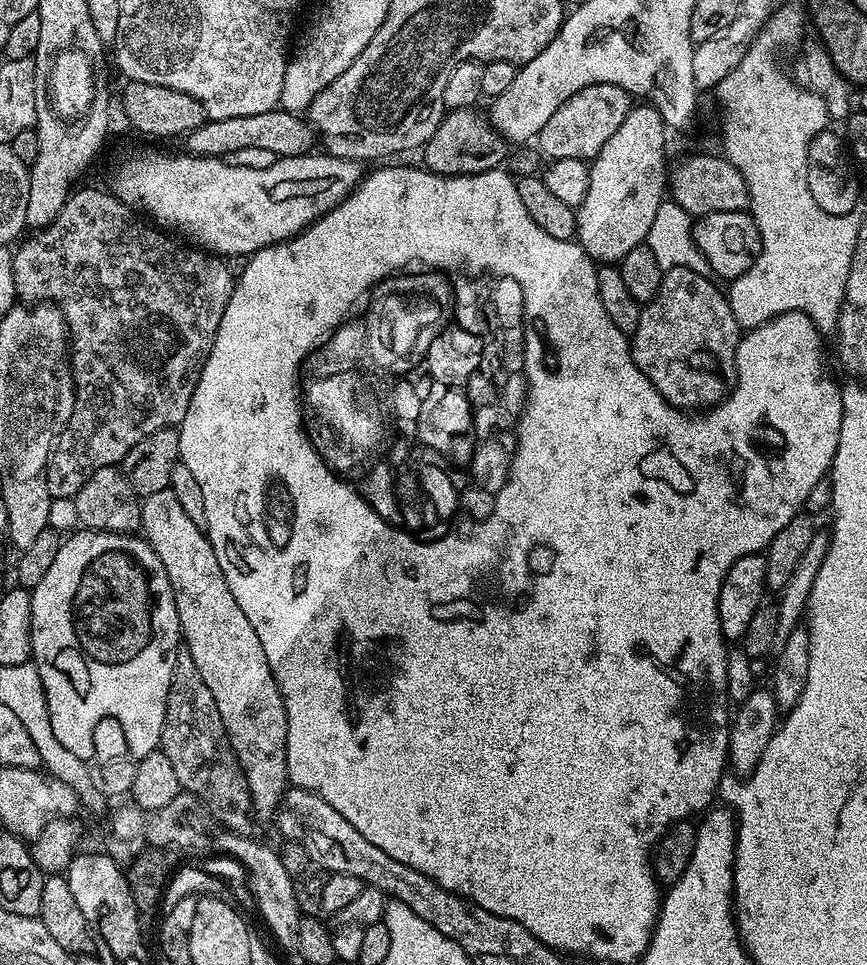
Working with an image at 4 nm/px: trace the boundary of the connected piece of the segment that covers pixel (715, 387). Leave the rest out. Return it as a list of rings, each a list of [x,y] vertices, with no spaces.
[[[668,268],[665,271],[660,288],[656,292],[654,299],[647,301],[641,307],[640,317],[638,318],[638,326],[635,332],[630,336],[630,347],[632,350],[632,360],[638,366],[638,370],[642,374],[646,374],[646,378],[656,389],[658,394],[662,394],[662,398],[673,408],[681,410],[708,410],[720,403],[721,400],[727,399],[729,393],[736,386],[736,347],[740,345],[742,329],[739,322],[734,318],[734,310],[730,310],[730,302],[727,295],[723,291],[720,292],[703,276],[700,272],[695,272],[692,268]]]

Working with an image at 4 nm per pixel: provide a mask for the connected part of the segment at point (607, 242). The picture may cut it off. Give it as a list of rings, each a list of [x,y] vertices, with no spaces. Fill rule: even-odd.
[[[648,102],[637,103],[622,118],[622,126],[606,141],[606,146],[591,161],[588,173],[590,186],[586,186],[586,198],[576,209],[575,239],[583,246],[585,254],[604,266],[615,265],[634,246],[643,243],[648,236],[654,214],[666,199],[666,172],[664,176],[664,132],[666,125],[660,117],[660,109]]]

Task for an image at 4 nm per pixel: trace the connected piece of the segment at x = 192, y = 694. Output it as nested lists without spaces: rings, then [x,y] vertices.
[[[185,648],[176,652],[174,666],[171,670],[170,690],[167,691],[167,704],[166,710],[163,712],[158,746],[173,764],[173,771],[177,775],[183,791],[199,797],[207,806],[209,813],[211,815],[216,814],[217,820],[224,823],[223,827],[227,831],[232,831],[240,837],[253,837],[255,835],[254,826],[256,826],[256,822],[253,817],[250,817],[252,811],[249,783],[246,782],[237,756],[229,746],[225,728],[222,726],[222,718],[218,714],[217,704],[214,702],[213,695],[210,694],[210,688],[206,686],[206,682],[202,681],[202,676],[198,673],[194,660]]]

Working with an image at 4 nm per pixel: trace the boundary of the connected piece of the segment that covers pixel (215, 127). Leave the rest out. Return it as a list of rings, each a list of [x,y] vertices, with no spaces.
[[[277,106],[274,108],[271,108],[270,110],[266,110],[265,112],[262,112],[260,114],[250,114],[249,116],[243,116],[242,118],[226,118],[225,120],[208,120],[203,124],[202,127],[194,129],[194,131],[187,133],[186,141],[188,140],[188,148],[187,151],[191,153],[191,155],[194,156],[218,156],[221,158],[227,157],[229,154],[227,152],[240,152],[243,150],[243,148],[261,148],[264,152],[276,152],[272,153],[275,154],[277,157],[281,156],[302,156],[308,153],[311,153],[313,151],[312,148],[312,142],[314,138],[316,138],[314,129],[309,123],[307,119],[303,115],[295,116],[292,112],[283,112],[283,107]]]

